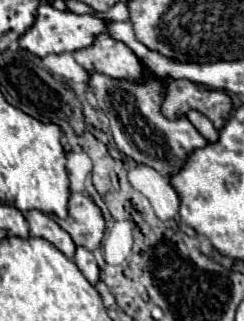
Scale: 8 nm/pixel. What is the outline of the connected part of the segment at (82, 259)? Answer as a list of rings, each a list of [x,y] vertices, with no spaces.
[[[77,247],[77,253],[75,253],[73,261],[83,271],[83,275],[89,279],[89,283],[97,285],[97,281],[99,281],[99,265],[97,265],[93,253],[87,251],[85,247]]]

